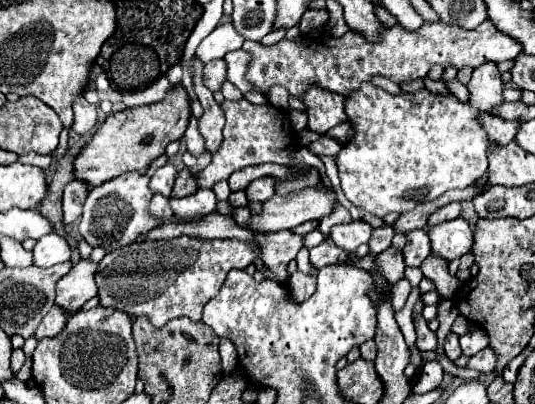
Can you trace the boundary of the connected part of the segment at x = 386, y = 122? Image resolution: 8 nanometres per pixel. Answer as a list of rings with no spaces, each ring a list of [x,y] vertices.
[[[484,63],[474,69],[470,83],[466,85],[470,99],[464,105],[454,95],[434,95],[428,89],[416,93],[392,95],[372,83],[362,83],[358,91],[346,95],[346,117],[354,129],[354,135],[346,141],[336,157],[340,187],[348,201],[360,211],[368,211],[376,217],[386,213],[406,213],[418,203],[434,201],[450,189],[470,187],[488,169],[488,135],[480,123],[482,113],[492,113],[494,107],[504,103],[502,81],[496,63]]]

